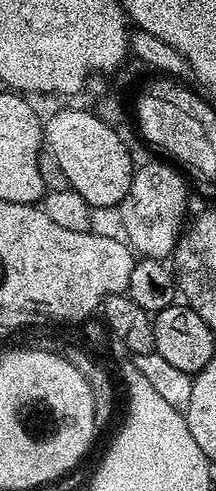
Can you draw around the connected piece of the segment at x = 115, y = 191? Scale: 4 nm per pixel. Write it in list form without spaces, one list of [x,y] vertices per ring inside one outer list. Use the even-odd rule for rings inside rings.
[[[61,109],[50,121],[44,122],[43,141],[48,152],[53,153],[55,159],[59,159],[63,171],[67,174],[69,188],[78,192],[90,207],[120,206],[121,200],[125,198],[131,187],[134,166],[132,159],[129,158],[126,142],[116,132],[118,130],[114,126],[101,121],[96,112],[89,110],[88,113],[85,109]]]

